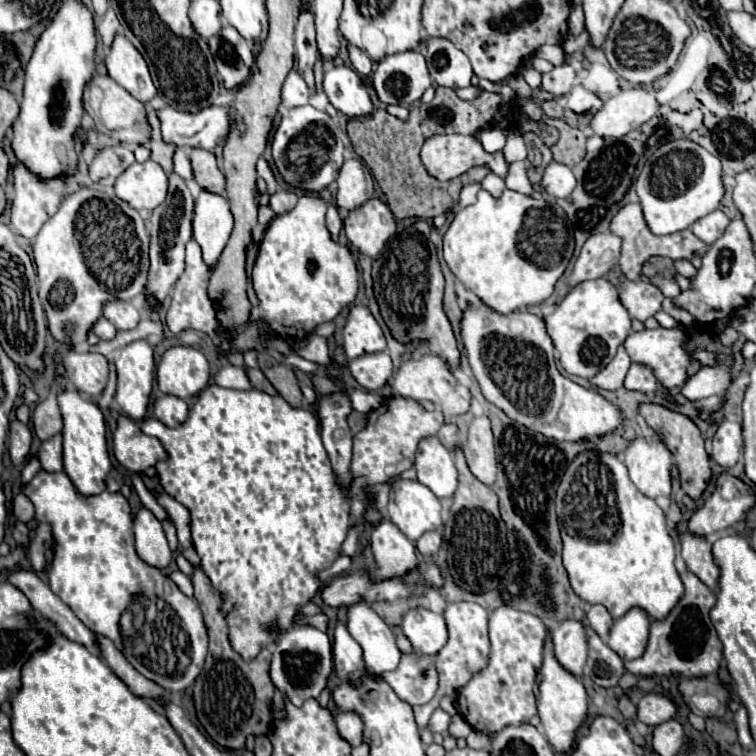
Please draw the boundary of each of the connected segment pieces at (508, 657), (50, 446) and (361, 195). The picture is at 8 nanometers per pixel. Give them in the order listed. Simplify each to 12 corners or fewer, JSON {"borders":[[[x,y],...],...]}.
{"borders":[[[509,605],[491,613],[491,653],[457,693],[489,735],[537,715],[545,623]],[[61,435],[51,437],[39,447],[43,471],[63,469]],[[357,159],[337,177],[337,207],[353,211],[375,195],[371,173]]]}

